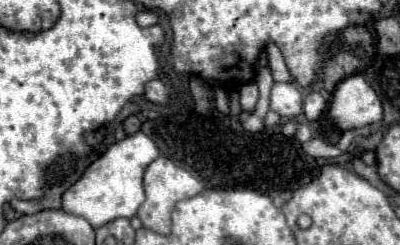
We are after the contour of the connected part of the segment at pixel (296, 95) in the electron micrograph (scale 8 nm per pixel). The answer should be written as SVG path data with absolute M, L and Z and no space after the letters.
M274 82L270 90L270 108L282 118L294 118L302 112L302 94L292 82Z

